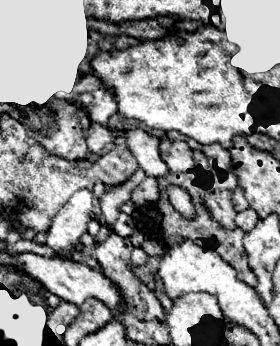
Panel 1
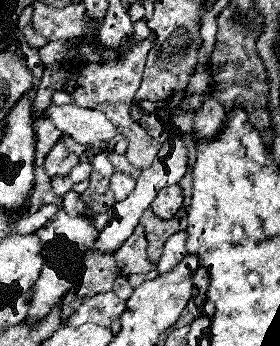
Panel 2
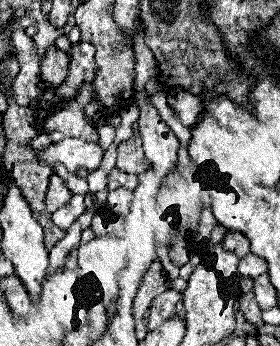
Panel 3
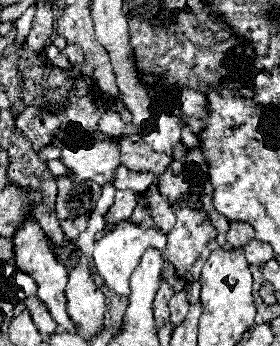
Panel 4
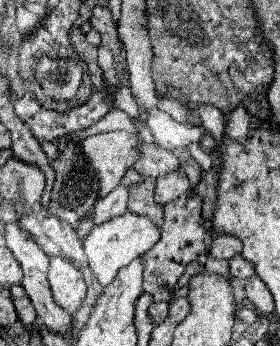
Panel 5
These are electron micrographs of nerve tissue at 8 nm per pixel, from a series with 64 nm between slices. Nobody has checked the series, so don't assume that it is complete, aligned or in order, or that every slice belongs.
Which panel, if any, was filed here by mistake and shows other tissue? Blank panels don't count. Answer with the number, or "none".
none

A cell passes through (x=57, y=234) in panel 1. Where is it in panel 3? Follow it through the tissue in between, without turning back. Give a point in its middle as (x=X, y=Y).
(x=76, y=156)

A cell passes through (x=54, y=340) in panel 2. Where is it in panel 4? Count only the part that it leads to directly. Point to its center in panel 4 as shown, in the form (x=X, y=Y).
(x=184, y=341)

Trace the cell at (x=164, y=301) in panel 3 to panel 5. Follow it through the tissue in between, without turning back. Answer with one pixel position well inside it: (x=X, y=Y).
(x=158, y=311)

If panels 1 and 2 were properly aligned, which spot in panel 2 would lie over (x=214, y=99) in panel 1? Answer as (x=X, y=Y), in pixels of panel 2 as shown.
(x=231, y=225)

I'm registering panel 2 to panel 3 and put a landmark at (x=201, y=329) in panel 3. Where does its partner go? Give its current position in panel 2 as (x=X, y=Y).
(x=125, y=342)

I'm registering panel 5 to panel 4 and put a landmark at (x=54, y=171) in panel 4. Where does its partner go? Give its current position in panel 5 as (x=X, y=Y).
(x=55, y=158)

